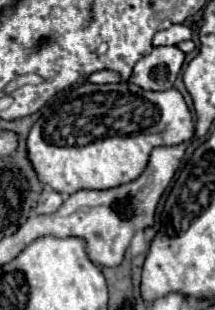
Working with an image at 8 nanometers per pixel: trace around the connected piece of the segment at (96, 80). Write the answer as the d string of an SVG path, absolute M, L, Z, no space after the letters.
M110 70L94 72L88 76L88 82L92 82L92 84L108 84L108 82L118 82L118 80L120 80L118 72L110 72Z

